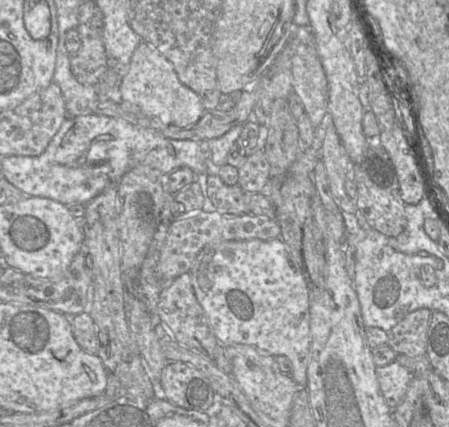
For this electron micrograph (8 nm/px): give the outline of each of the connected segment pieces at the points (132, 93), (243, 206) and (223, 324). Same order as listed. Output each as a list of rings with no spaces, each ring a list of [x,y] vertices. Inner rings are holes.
[[[140,42],[133,52],[119,90],[123,101],[139,106],[167,125],[187,127],[206,111],[199,95],[181,83],[171,62],[146,42]]]
[[[211,174],[207,178],[206,196],[219,208],[218,212],[248,213],[249,195],[237,184],[225,184],[216,174]]]
[[[280,238],[231,240],[209,245],[200,252],[189,273],[196,299],[220,344],[246,344],[272,356],[285,356],[292,363],[290,376],[298,386],[307,386],[311,350],[310,293],[302,271],[292,264]]]

